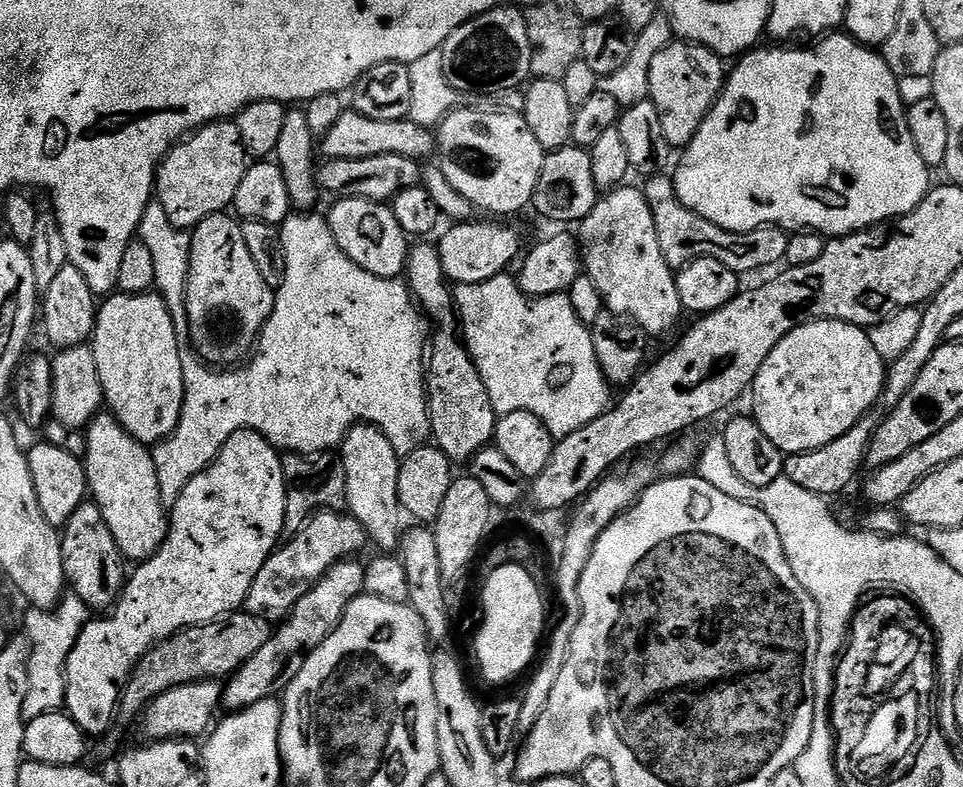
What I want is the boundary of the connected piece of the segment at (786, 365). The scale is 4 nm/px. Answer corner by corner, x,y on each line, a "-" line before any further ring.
811,320
808,324
798,324
770,350
770,358
762,362
756,381
752,383
751,415
762,426
762,434
774,442
786,454
793,452
813,452
850,431
863,416
883,397
886,361
874,350
867,331
841,320

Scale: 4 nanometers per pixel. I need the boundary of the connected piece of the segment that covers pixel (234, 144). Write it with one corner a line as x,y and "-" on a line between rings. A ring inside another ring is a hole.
215,120
168,149
156,169
155,203
162,206
175,228
197,228
206,218
219,212
227,213
232,208
234,194
249,167
250,157
242,146
242,134
238,134
236,123

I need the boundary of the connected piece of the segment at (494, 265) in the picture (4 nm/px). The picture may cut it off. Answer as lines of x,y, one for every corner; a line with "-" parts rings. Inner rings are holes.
473,218
467,222
453,223
444,233
443,231
439,233
440,240
438,239
436,244
438,258
442,262
445,278
453,285
477,284
495,276
505,275
511,269
508,267
512,263
515,265
521,255
520,236
508,225
508,222
479,224
478,220

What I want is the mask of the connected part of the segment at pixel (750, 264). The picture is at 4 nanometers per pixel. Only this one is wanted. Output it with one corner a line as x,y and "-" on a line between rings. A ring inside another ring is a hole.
671,175
649,176
643,183
642,191
650,206
650,214
654,214
654,226
658,234
658,246
662,246
662,258
666,258
673,270
685,268
698,258
718,258
718,262
730,266
730,270
747,274
756,272
759,268
768,268
771,264
779,265
783,261
789,238
785,229
769,226
756,228
752,232
731,232
714,226
714,222
694,214
686,205
680,203

